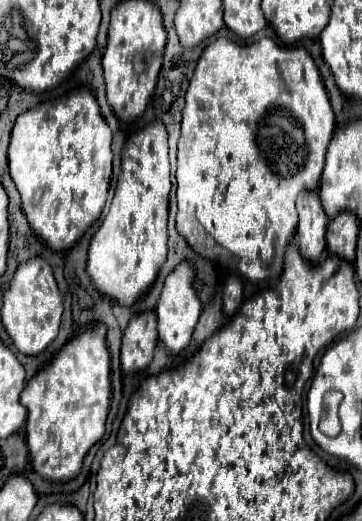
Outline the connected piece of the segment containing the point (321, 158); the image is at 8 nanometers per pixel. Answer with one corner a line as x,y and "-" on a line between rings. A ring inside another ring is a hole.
219,37
213,41
203,55
199,57
197,69
191,77
187,95
185,95
185,107
183,107
183,121
181,121
181,137
179,137
179,149
177,149
177,231
189,241
189,245
203,257
217,261
243,279
249,281
263,281
263,279
277,279
283,271
283,253
289,245
295,225
297,225
297,211
295,211
295,199
301,189
317,189
319,177
325,163
325,151
327,141
331,141
331,133
335,131
335,117
333,109
323,85
323,79
319,75
319,69
315,67
311,55
305,49
283,49
273,39
265,37
249,45
239,45
231,39

